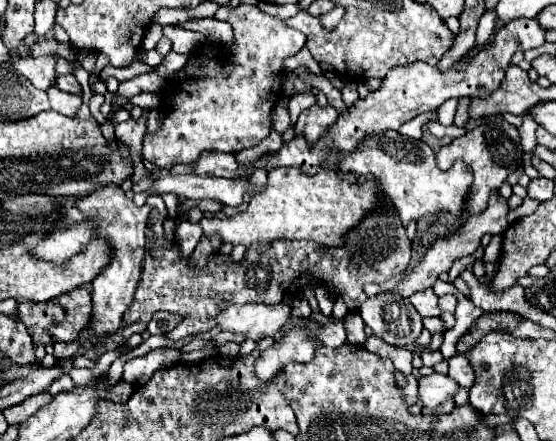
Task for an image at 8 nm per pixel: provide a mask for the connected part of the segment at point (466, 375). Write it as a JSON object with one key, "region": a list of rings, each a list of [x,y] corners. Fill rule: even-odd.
{"region":[[[452,356],[448,360],[448,376],[456,380],[462,388],[470,388],[474,384],[474,370],[464,356]]]}

